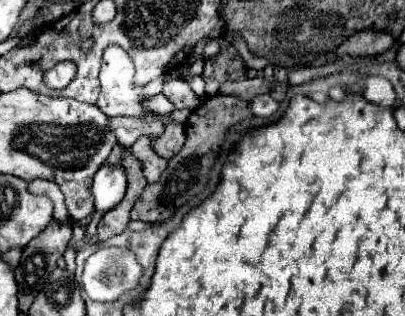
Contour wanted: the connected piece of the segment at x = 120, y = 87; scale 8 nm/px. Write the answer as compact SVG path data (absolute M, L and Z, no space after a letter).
M110 46L106 52L104 52L104 62L102 62L102 70L100 70L100 96L98 96L98 102L96 106L106 114L106 116L140 116L142 112L146 112L140 102L150 98L148 96L148 88L150 88L150 94L158 94L162 92L164 88L164 76L152 80L148 86L144 88L134 88L132 86L132 76L134 76L134 64L130 60L130 56L118 48L118 46Z

